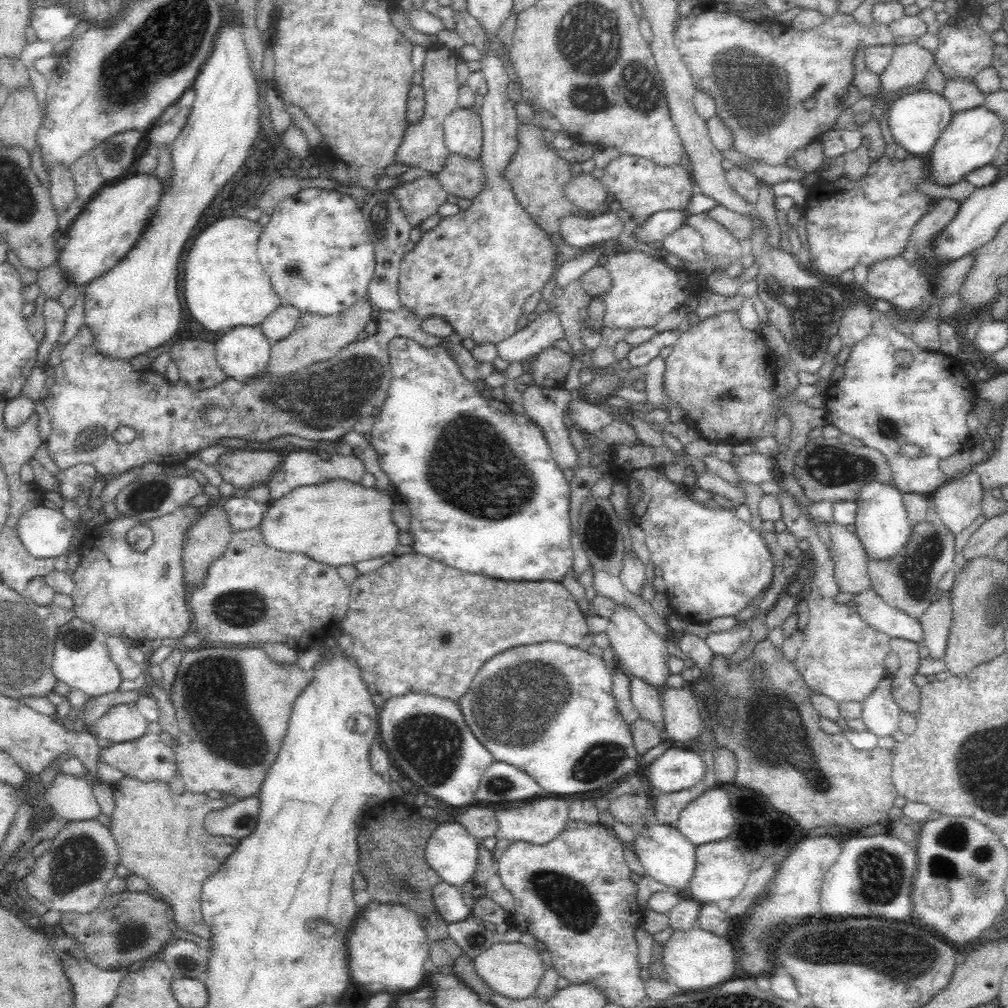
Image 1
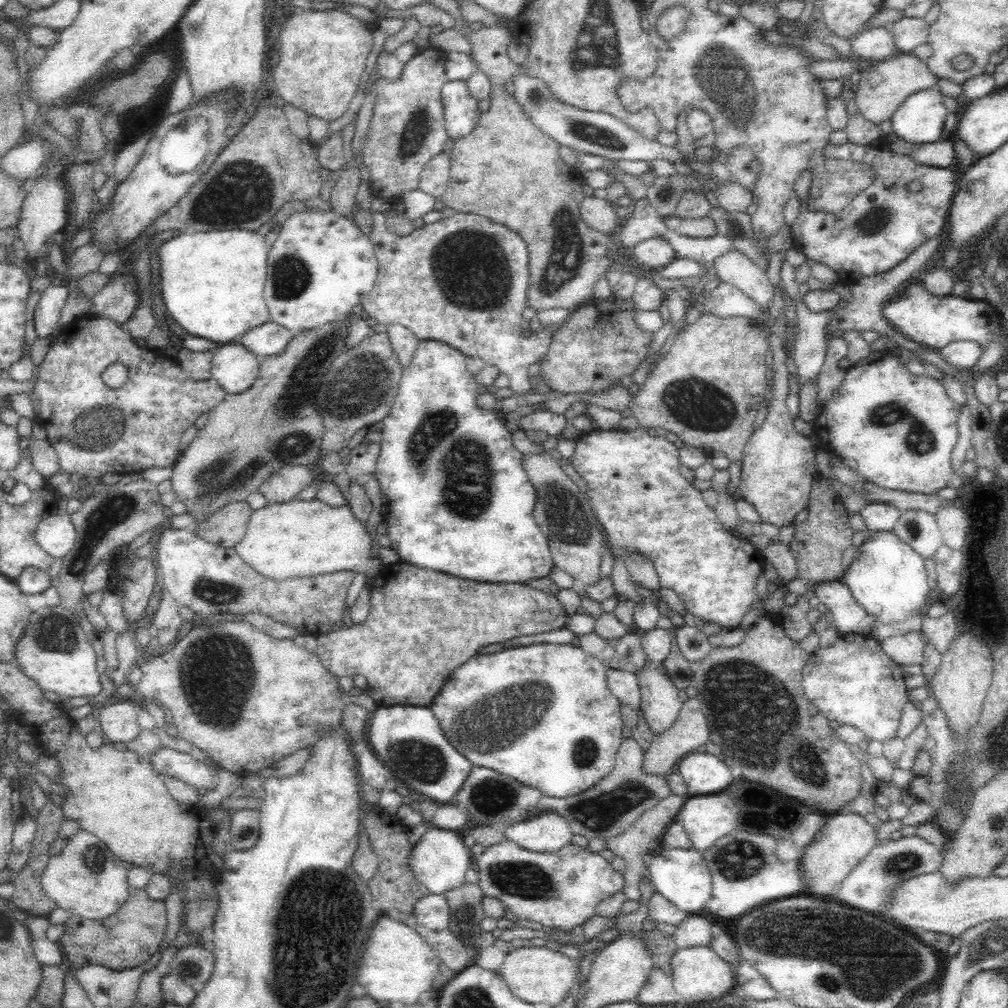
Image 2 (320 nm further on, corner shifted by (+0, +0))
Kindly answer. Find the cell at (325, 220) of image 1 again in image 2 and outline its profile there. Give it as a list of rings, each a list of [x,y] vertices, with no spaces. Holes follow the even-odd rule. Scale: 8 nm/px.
[[[308,209],[290,216],[279,228],[276,242],[269,248],[267,279],[263,297],[269,312],[269,320],[294,332],[339,321],[372,290],[378,274],[378,261],[368,235],[358,229],[350,219],[337,215],[330,209]]]

